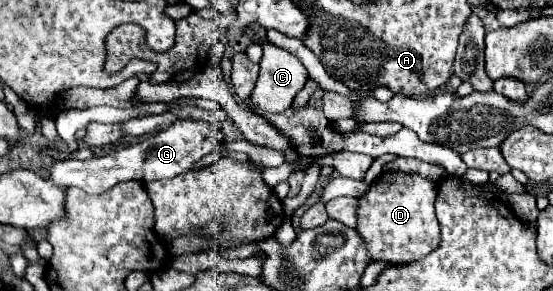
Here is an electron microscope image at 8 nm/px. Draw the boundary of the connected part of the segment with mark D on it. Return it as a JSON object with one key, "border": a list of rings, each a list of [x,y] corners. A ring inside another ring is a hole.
{"border":[[[383,171],[371,187],[357,199],[357,225],[361,239],[369,251],[371,261],[385,261],[403,265],[419,261],[441,243],[439,223],[435,217],[433,201],[437,185],[419,173]]]}

